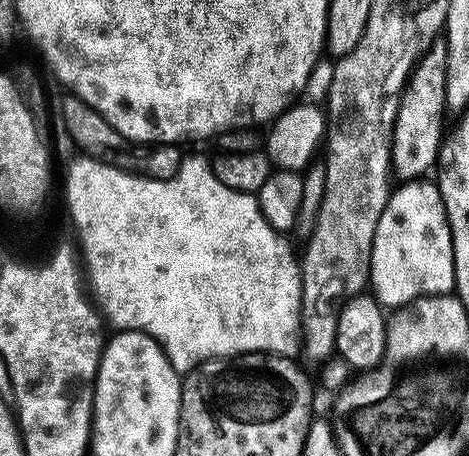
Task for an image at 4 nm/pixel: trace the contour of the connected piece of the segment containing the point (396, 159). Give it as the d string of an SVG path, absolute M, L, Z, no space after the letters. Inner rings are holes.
M444 38L434 39L432 45L424 55L417 60L405 90L399 96L395 107L397 120L391 123L391 167L396 178L401 181L413 181L429 166L436 164L439 152L443 147L443 131L441 135L441 122L447 116L445 105L445 86L447 85L447 57L449 44Z

